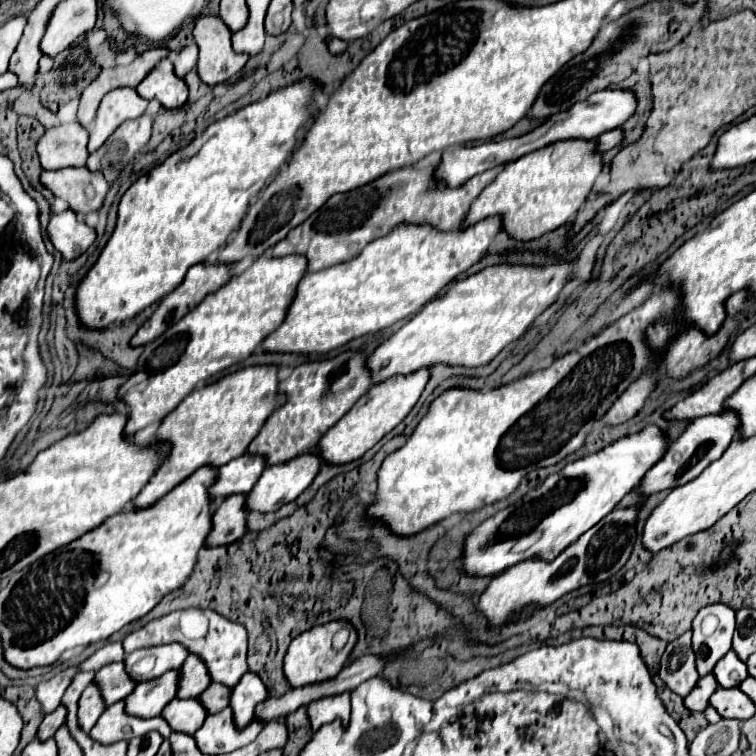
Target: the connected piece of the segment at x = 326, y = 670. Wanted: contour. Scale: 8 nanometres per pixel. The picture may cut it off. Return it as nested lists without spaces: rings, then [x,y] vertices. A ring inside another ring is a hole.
[[[330,621],[326,625],[316,625],[314,629],[308,629],[306,633],[298,635],[290,643],[290,647],[286,651],[286,657],[284,657],[284,677],[286,677],[288,685],[296,689],[296,687],[320,683],[320,681],[326,681],[326,679],[332,679],[334,675],[338,675],[342,671],[342,667],[346,665],[346,661],[348,661],[348,655],[350,655],[352,647],[356,645],[356,639],[358,637],[356,637],[354,627],[346,621]],[[340,629],[348,629],[350,637],[348,637],[348,641],[342,649],[334,649],[332,639]]]

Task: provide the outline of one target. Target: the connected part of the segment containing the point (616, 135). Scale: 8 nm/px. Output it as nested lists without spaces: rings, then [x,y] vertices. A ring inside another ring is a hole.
[[[620,129],[602,133],[600,137],[594,139],[596,141],[596,151],[608,151],[608,149],[612,149],[614,145],[618,145],[622,141],[622,137],[624,137],[624,131],[620,131]]]

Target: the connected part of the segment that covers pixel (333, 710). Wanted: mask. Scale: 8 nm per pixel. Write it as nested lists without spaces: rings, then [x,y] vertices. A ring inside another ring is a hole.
[[[340,693],[334,697],[324,697],[308,705],[308,715],[312,721],[312,729],[318,731],[322,725],[332,723],[334,719],[340,719],[344,727],[348,727],[350,721],[350,693]]]

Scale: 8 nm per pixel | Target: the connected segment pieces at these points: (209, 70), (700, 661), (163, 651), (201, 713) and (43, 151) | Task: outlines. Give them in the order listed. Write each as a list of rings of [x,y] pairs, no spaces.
[[[216,15],[200,17],[194,27],[194,39],[200,49],[196,71],[206,85],[218,85],[228,81],[238,73],[246,61],[248,53],[236,53],[230,43],[230,29]]]
[[[708,605],[692,621],[692,649],[698,675],[708,675],[730,651],[734,633],[734,611],[728,605]]]
[[[156,645],[126,655],[124,667],[130,679],[140,683],[160,677],[166,671],[182,667],[182,659],[186,657],[188,653],[186,649],[182,649],[182,645]]]
[[[174,699],[162,709],[160,717],[170,725],[172,731],[194,735],[206,717],[206,709],[196,699]]]
[[[78,121],[46,129],[36,145],[42,169],[82,167],[88,159],[86,143],[88,131]]]

